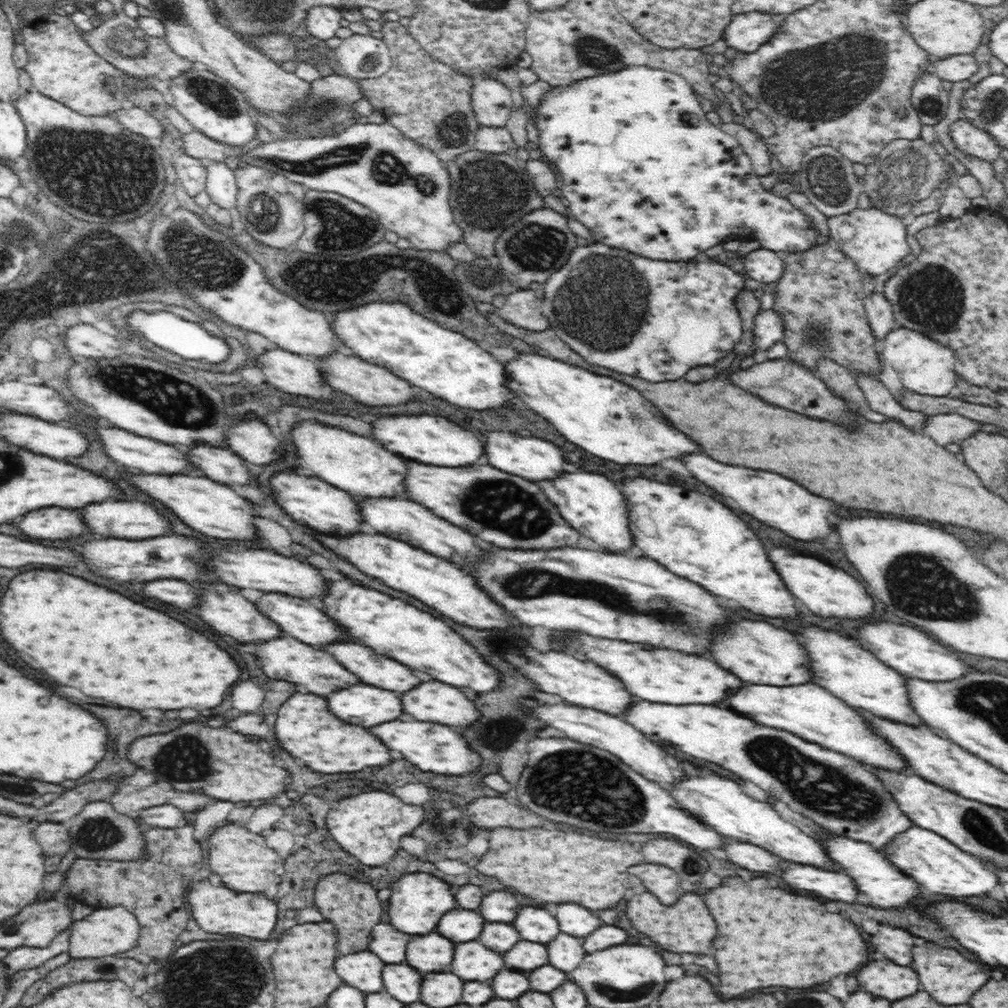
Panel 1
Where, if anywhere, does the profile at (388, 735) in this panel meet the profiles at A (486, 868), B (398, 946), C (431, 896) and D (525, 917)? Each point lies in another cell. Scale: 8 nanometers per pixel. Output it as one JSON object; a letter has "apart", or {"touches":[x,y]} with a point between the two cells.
{"A":"apart","B":"apart","C":"apart","D":"apart"}

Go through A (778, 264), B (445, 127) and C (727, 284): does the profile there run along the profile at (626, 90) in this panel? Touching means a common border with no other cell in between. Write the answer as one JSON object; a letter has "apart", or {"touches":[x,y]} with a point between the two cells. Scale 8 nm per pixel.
{"A":{"touches":[771,249]},"B":"apart","C":{"touches":[640,255]}}

